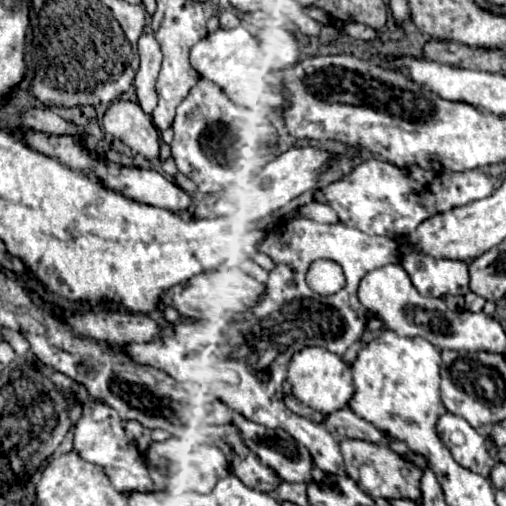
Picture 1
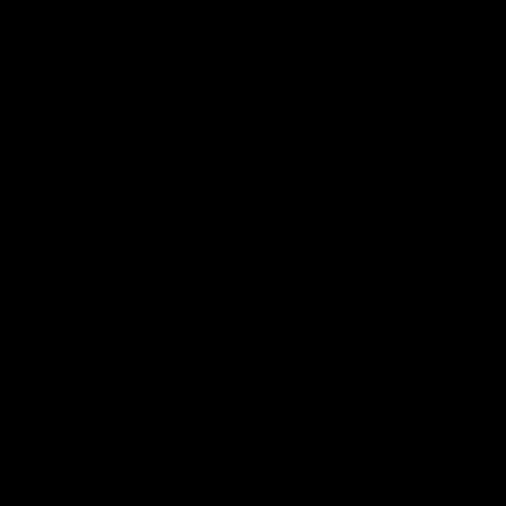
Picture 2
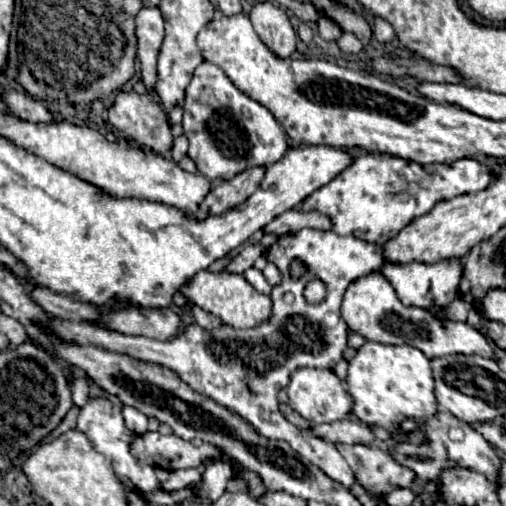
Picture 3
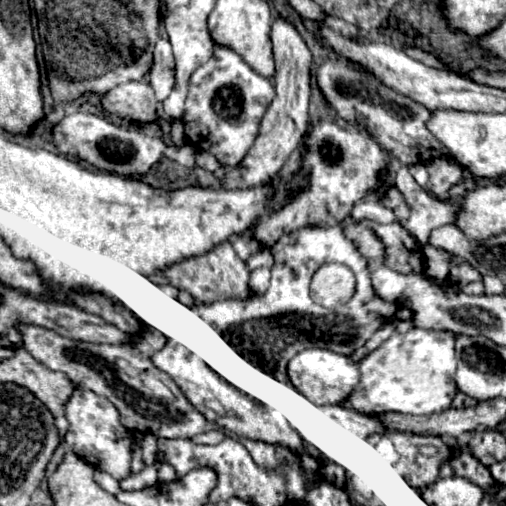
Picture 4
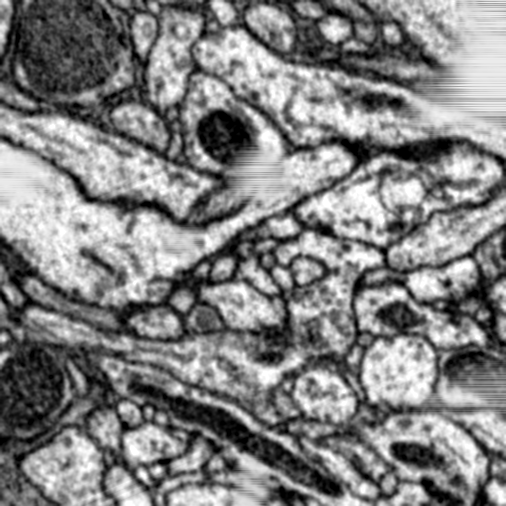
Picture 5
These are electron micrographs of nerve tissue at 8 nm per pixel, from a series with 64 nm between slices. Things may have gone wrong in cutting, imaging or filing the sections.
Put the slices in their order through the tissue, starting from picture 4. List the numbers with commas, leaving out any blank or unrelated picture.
4, 1, 3, 5

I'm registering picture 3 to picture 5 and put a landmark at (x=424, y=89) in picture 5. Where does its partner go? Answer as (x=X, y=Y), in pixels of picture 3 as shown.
(x=418, y=89)

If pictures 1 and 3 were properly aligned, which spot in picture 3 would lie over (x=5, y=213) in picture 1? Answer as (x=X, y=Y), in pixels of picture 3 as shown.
(x=14, y=219)

